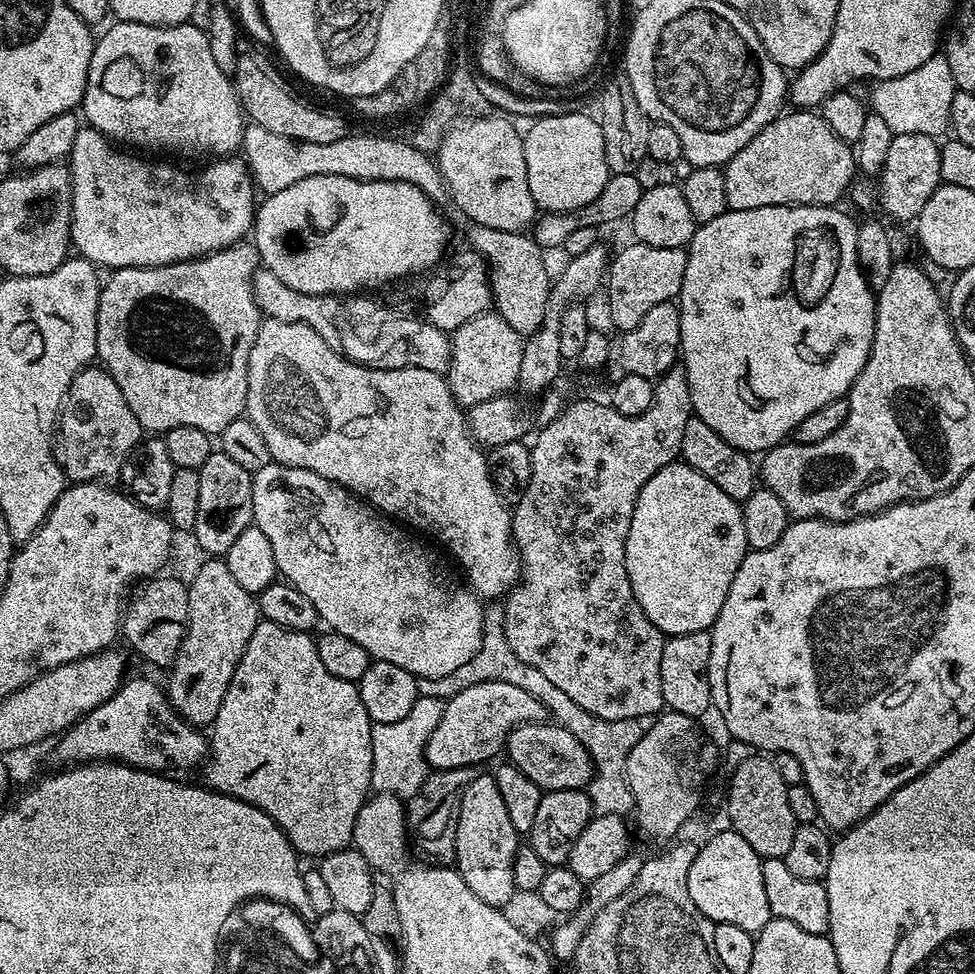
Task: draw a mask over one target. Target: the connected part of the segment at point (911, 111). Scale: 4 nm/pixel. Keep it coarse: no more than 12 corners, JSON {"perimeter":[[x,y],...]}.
{"perimeter":[[947,56],[873,88],[893,136],[949,131],[958,89]]}

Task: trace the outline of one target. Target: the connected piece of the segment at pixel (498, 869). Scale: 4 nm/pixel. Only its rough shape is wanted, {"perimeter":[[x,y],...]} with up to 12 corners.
{"perimeter":[[495,775],[462,794],[454,867],[482,902],[514,886],[518,834]]}

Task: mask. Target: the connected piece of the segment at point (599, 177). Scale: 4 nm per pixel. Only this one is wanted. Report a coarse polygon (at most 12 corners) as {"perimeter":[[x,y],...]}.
{"perimeter":[[542,116],[523,133],[537,209],[594,202],[609,178],[600,121]]}

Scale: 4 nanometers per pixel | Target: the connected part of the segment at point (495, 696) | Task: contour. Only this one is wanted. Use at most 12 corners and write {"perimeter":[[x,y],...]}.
{"perimeter":[[510,682],[447,697],[426,742],[441,772],[484,766],[508,735],[549,719]]}

